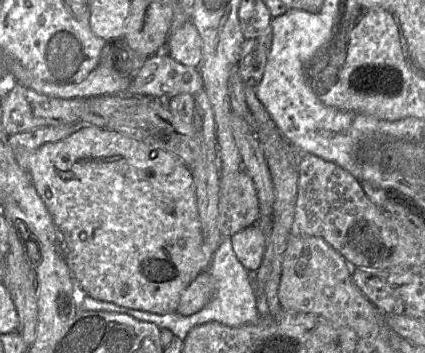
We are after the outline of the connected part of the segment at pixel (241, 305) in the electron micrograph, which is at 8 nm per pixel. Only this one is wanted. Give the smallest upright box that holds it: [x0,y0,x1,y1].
[176,237,259,329]

